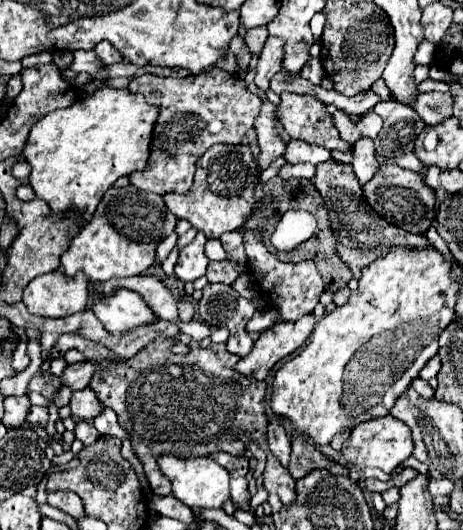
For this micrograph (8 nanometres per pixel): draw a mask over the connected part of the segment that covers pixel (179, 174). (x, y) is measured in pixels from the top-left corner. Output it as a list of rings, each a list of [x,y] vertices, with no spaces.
[[[212,69],[184,79],[142,75],[134,77],[128,89],[134,93],[144,93],[148,103],[160,105],[148,165],[144,171],[130,175],[134,187],[158,195],[188,193],[192,187],[196,161],[204,155],[204,151],[216,143],[242,143],[242,137],[254,125],[262,105],[262,99],[246,89],[244,79],[222,69]]]

